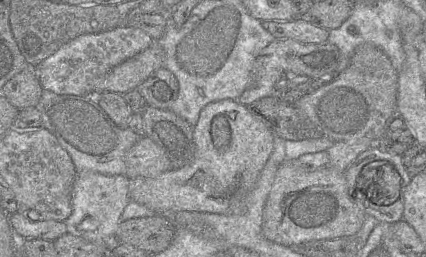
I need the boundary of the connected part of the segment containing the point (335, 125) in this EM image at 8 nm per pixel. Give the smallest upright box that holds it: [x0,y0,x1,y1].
[293,46,397,141]

